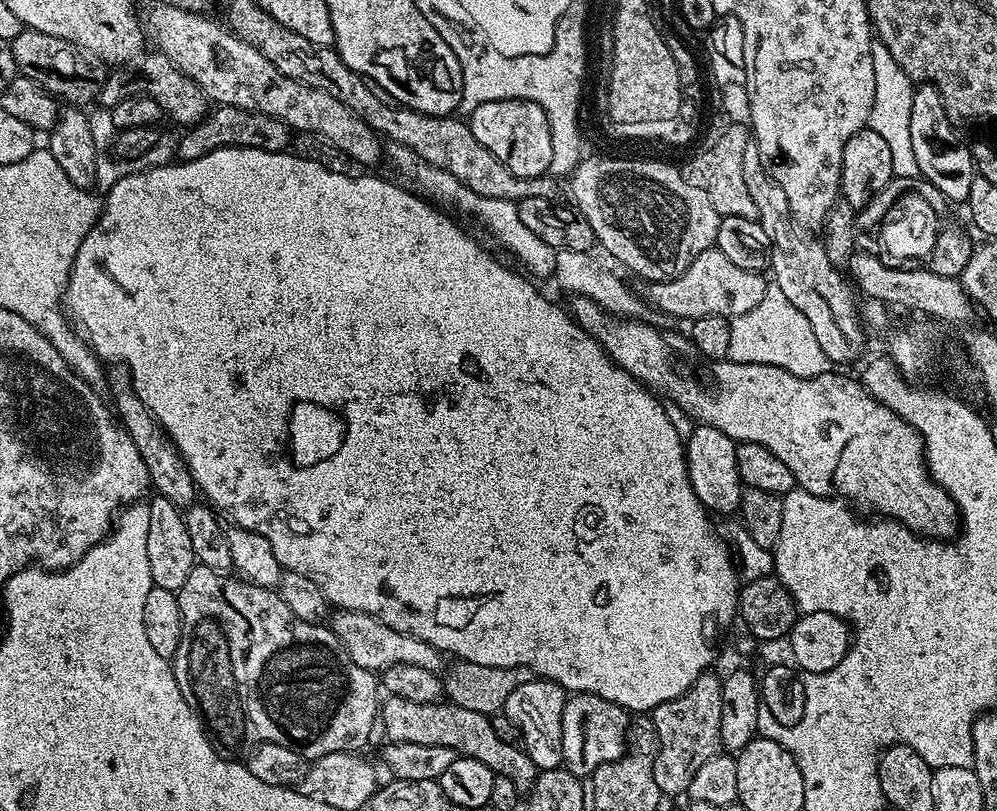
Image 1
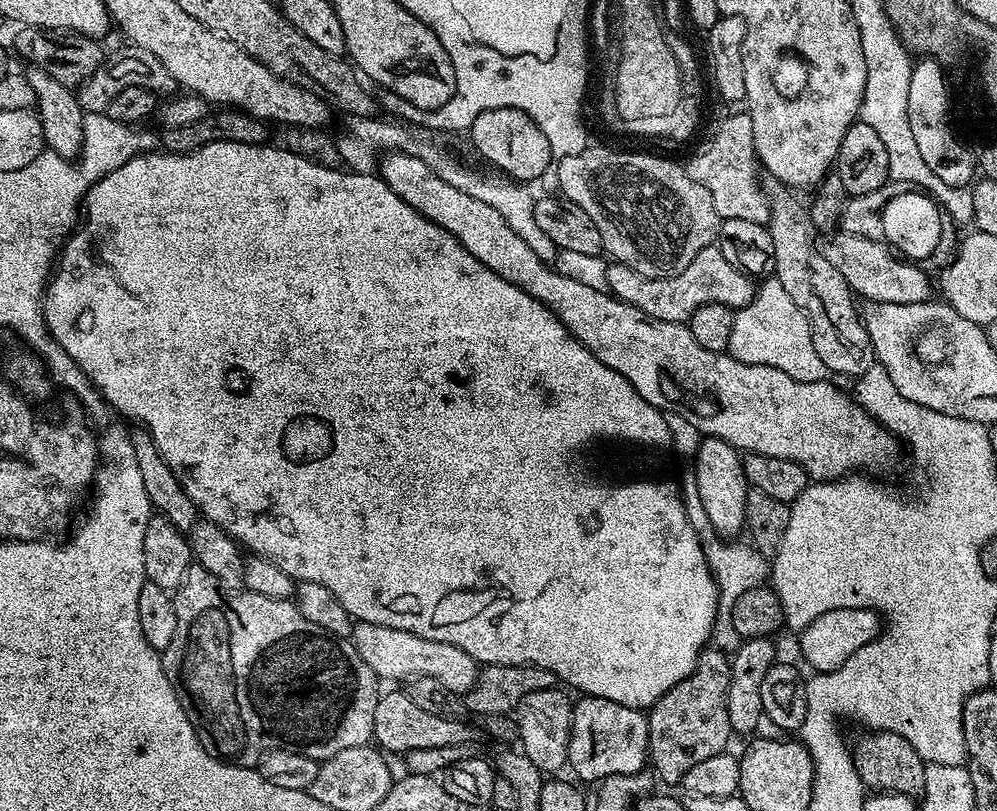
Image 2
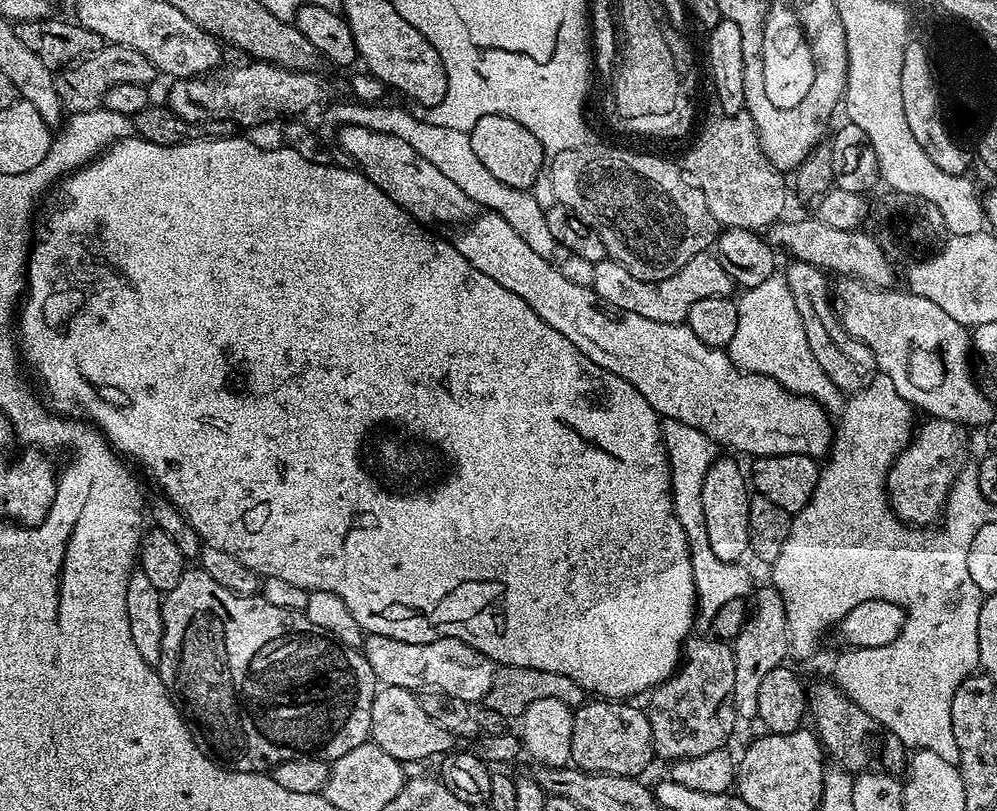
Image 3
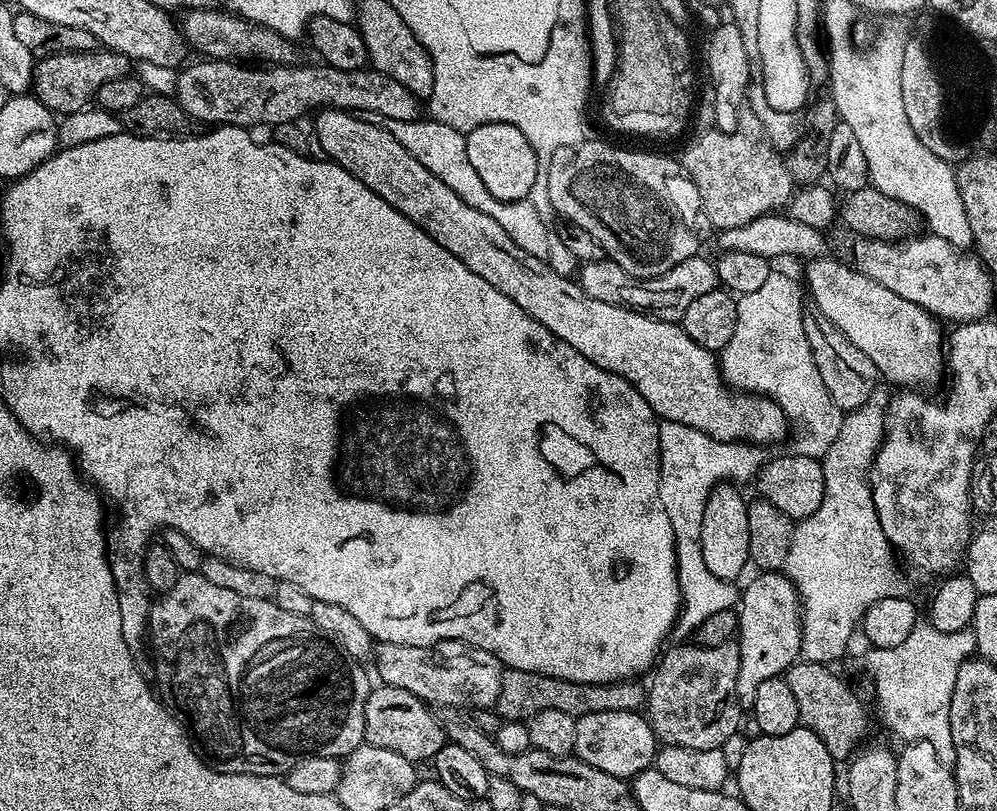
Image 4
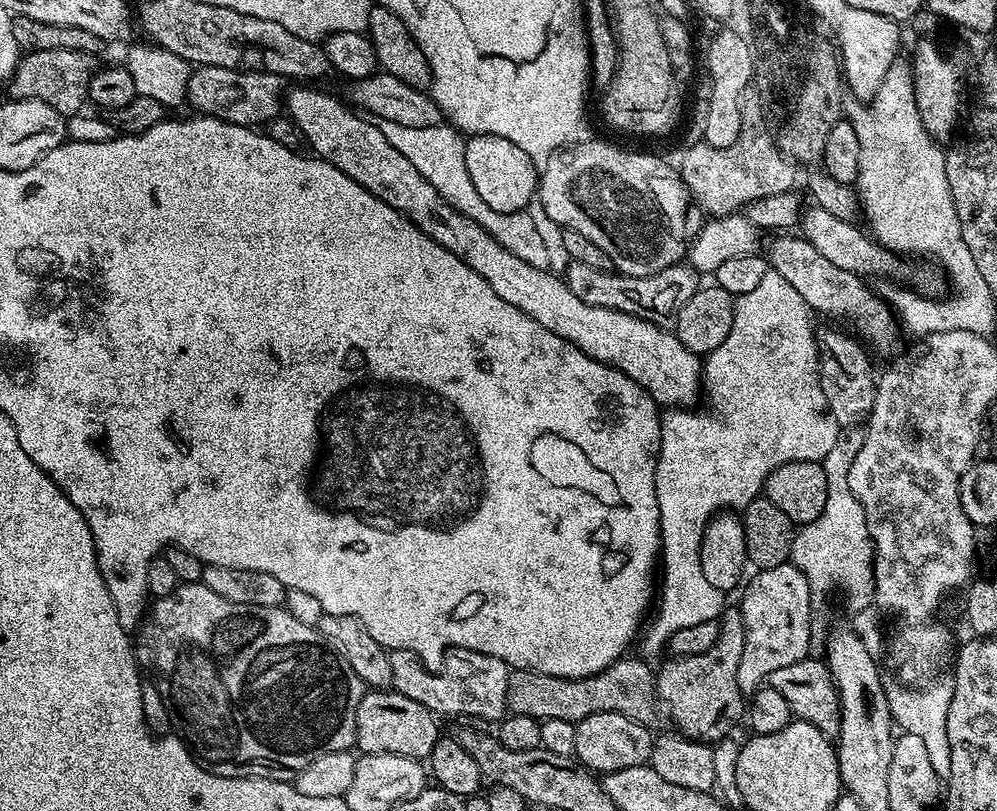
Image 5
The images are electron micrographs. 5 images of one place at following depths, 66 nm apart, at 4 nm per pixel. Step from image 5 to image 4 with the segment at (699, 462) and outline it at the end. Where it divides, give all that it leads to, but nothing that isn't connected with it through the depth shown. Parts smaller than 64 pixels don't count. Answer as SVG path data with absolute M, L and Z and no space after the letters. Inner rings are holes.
M773 270L758 290L743 293L736 302L738 322L734 335L718 353L718 363L729 388L766 396L783 410L789 421L800 420L800 437L791 448L795 455L823 458L834 446L838 430L842 430L845 413L830 398L822 374L814 366L810 342L806 342L802 326L806 305L800 301L802 288L797 284L786 273ZM660 420L660 497L666 514L670 514L670 526L676 535L676 573L680 583L682 607L676 617L675 631L695 633L696 627L718 607L716 587L718 581L702 559L702 518L708 495L721 482L751 481L766 463L765 449L747 442L711 440L694 426L682 426L682 422Z

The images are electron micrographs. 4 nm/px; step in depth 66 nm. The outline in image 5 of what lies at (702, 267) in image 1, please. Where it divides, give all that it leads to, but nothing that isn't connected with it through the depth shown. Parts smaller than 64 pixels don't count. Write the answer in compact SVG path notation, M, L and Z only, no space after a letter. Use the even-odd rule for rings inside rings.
M572 262L567 268L566 279L568 289L577 298L582 298L582 302L590 306L602 306L606 310L629 312L639 320L650 321L660 318L656 316L675 317L682 305L690 302L690 298L694 298L696 291L702 287L702 280L696 269L684 262L656 272L653 276L626 276L615 270L599 272L585 264Z

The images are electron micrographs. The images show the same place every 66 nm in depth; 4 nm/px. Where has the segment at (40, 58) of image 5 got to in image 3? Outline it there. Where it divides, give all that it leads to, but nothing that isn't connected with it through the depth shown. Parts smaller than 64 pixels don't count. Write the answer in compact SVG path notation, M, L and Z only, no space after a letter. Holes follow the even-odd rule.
M105 43L102 50L98 50L92 56L79 61L75 67L68 66L64 72L55 77L58 98L64 103L65 113L89 112L101 107L104 102L106 90L110 86L122 86L122 82L131 84L151 85L151 80L158 76L156 68L146 58L146 54L138 54L138 50L130 50L121 44Z

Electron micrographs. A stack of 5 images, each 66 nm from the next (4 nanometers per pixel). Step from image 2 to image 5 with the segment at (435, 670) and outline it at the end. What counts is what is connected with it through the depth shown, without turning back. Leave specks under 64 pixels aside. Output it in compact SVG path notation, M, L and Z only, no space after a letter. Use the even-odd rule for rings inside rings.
M393 648L389 651L391 687L397 692L406 694L406 698L414 698L422 706L426 706L429 713L437 717L465 716L471 718L486 718L493 722L504 719L508 712L508 673L507 664L498 658L490 658L486 654L471 653L468 659L468 673L462 680L454 676L443 676L440 672L431 672L429 665L421 660L415 652Z

